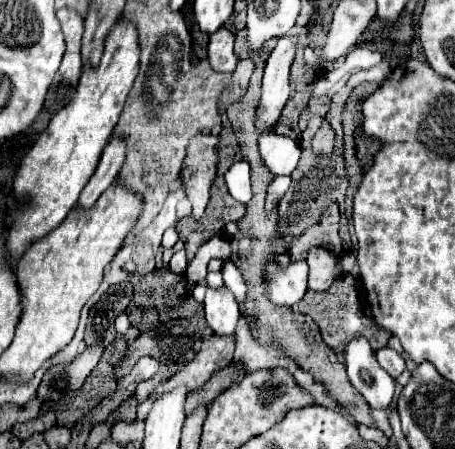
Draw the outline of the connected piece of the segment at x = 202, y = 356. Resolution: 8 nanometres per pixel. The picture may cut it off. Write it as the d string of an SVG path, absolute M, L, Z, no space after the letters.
M212 335L210 339L206 339L202 343L202 349L196 353L196 357L178 373L174 373L174 377L166 383L162 383L154 395L150 395L150 399L146 399L144 403L138 405L138 419L146 419L148 411L150 411L150 403L154 401L154 397L158 393L164 393L164 391L170 391L178 385L186 385L190 391L204 385L214 371L226 367L232 357L234 357L234 343L236 343L236 335L234 337L218 337L218 335Z

